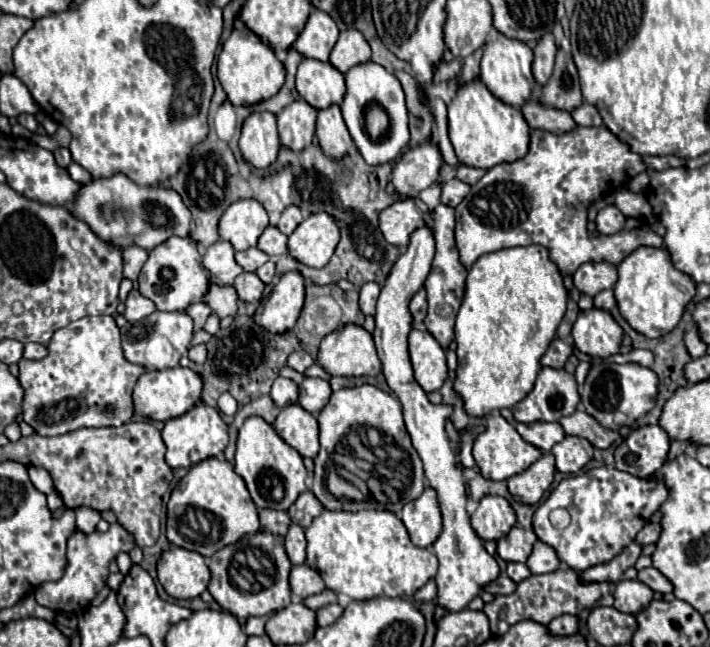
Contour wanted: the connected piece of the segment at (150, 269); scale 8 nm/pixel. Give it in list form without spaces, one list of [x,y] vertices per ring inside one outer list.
[[[171,236],[149,252],[149,258],[139,274],[139,290],[145,298],[153,300],[157,310],[185,310],[189,304],[201,302],[209,290],[209,274],[201,264],[197,242],[191,238]]]

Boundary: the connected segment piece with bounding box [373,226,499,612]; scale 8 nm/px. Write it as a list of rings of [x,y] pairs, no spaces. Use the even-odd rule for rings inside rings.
[[[427,226],[419,228],[413,232],[411,242],[407,250],[399,256],[399,260],[393,266],[393,272],[389,274],[385,286],[381,288],[381,296],[377,300],[377,314],[375,314],[375,332],[373,340],[377,346],[377,354],[383,362],[383,374],[393,390],[393,394],[401,400],[403,406],[403,416],[405,416],[405,426],[407,432],[413,440],[415,450],[419,452],[423,466],[425,466],[425,476],[429,480],[429,486],[437,490],[439,496],[439,506],[443,514],[443,532],[437,538],[437,544],[433,544],[435,554],[439,558],[439,572],[435,576],[437,580],[437,604],[457,612],[463,610],[477,594],[479,590],[495,580],[499,576],[499,566],[493,556],[487,554],[483,548],[483,540],[475,534],[469,522],[467,514],[467,496],[465,496],[465,482],[461,478],[461,466],[455,458],[455,452],[447,440],[445,434],[445,418],[449,418],[453,412],[450,405],[431,404],[423,388],[415,382],[413,378],[413,368],[409,360],[409,348],[407,348],[407,336],[413,328],[413,316],[409,312],[409,302],[413,294],[423,286],[429,270],[431,270],[431,260],[435,254],[435,240],[433,234],[429,232]]]

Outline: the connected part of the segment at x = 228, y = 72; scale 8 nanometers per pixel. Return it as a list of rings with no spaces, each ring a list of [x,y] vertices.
[[[249,28],[233,30],[223,42],[223,50],[217,60],[217,76],[227,92],[227,98],[235,106],[251,106],[261,100],[273,98],[285,82],[285,66],[275,58],[275,52],[259,40]]]

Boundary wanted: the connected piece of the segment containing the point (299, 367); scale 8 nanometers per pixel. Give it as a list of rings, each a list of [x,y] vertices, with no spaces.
[[[305,350],[293,352],[293,354],[289,356],[289,360],[287,360],[287,366],[291,366],[291,368],[297,370],[297,372],[305,372],[311,364],[313,364],[313,358],[311,358],[309,352],[305,352]]]

